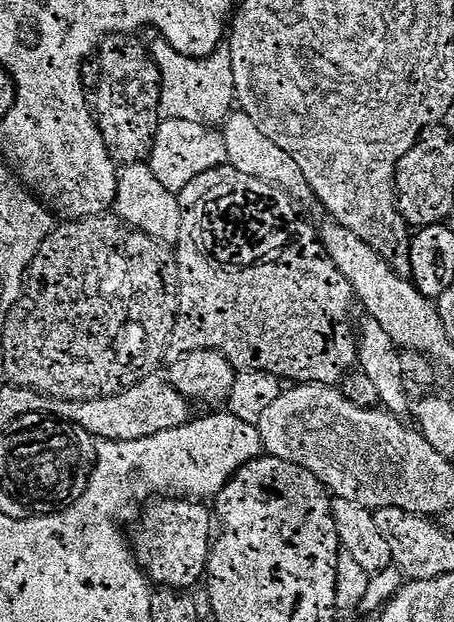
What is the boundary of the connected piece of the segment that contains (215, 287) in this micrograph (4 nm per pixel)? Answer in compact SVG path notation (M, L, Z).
M185 210L180 220L181 232L178 233L176 243L176 253L178 256L178 317L174 320L174 332L170 336L168 347L171 355L177 356L196 352L197 350L215 350L225 356L234 366L235 371L263 370L269 374L285 380L290 384L313 384L315 386L337 387L345 374L358 366L358 339L356 337L356 326L350 323L350 313L356 310L356 297L352 284L336 268L328 256L328 252L323 248L321 241L310 242L306 234L294 234L294 238L282 238L278 246L274 246L274 240L270 244L270 250L254 250L254 260L248 264L242 262L232 262L232 260L220 260L212 256L208 249L204 248L202 225L199 216L188 216Z

